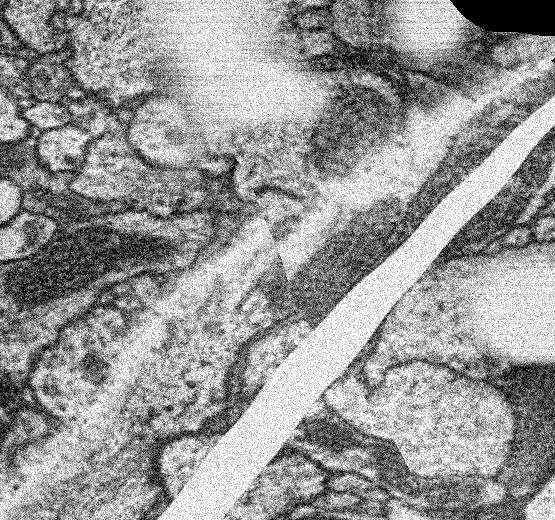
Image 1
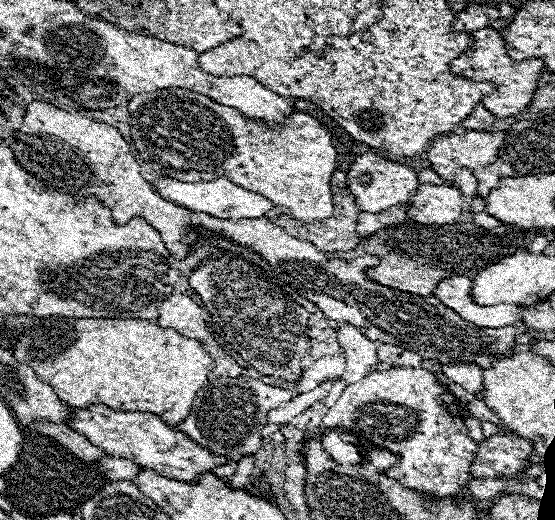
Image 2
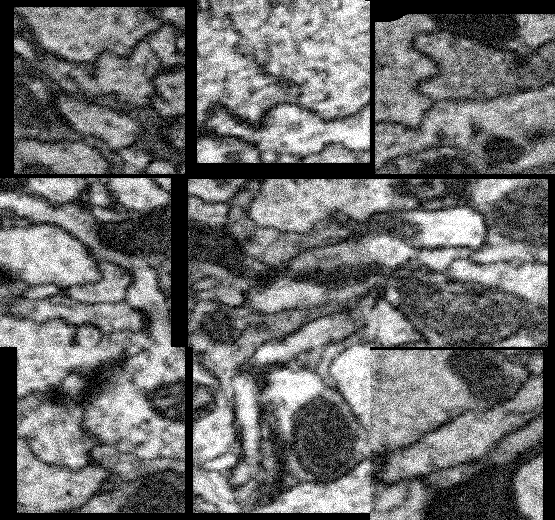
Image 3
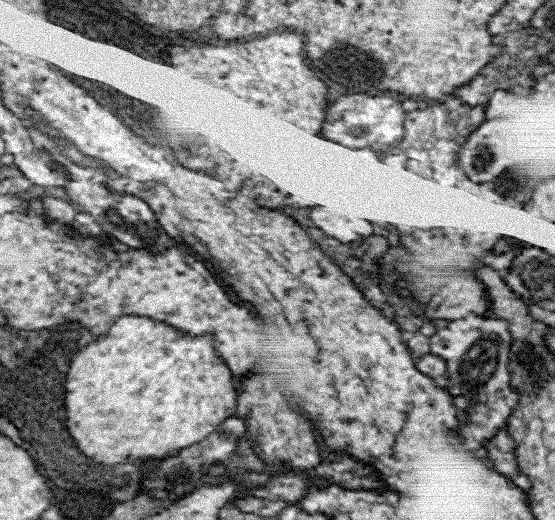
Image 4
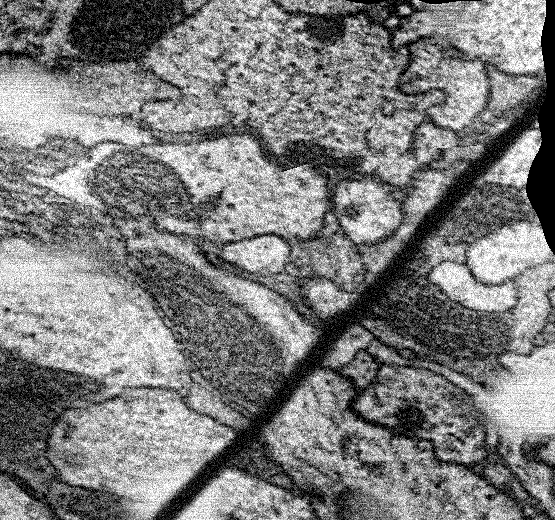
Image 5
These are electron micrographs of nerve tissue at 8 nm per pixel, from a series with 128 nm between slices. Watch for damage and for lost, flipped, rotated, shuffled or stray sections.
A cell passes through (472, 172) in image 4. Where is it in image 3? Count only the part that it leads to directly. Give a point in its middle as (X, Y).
(130, 182)

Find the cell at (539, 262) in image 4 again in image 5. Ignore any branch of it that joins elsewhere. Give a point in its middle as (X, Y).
(456, 281)

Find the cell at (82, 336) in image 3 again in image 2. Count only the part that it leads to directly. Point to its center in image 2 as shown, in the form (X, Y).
(470, 377)

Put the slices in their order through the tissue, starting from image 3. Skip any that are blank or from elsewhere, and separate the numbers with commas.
3, 2, 5, 1, 4

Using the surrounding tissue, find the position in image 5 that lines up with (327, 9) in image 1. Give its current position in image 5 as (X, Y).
(154, 82)

